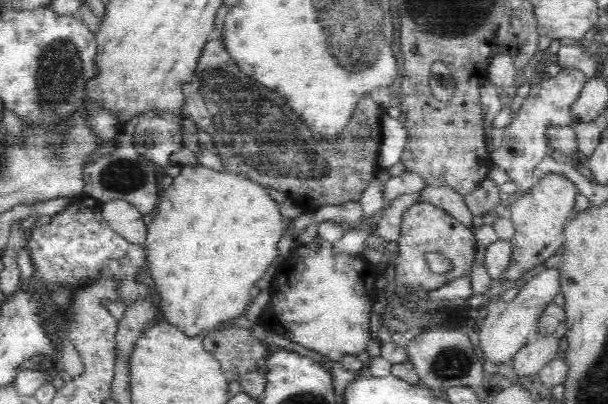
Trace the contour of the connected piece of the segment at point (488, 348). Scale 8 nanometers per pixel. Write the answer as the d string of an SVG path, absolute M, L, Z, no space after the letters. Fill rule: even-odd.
M553 263L532 276L530 281L522 283L519 294L512 302L504 302L499 297L491 298L486 306L488 313L481 321L479 331L473 333L485 360L496 365L509 363L512 356L536 335L537 320L543 308L553 303L554 297L560 292L559 269L557 264Z

